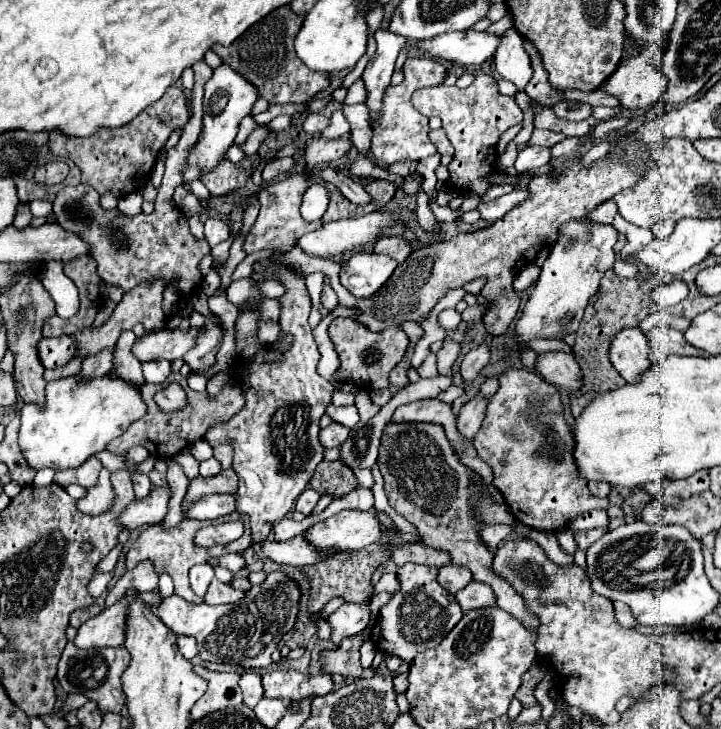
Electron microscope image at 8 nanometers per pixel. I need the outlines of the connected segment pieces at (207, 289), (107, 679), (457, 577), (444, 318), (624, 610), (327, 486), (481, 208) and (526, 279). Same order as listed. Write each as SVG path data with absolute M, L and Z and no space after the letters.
M211 270L203 281L202 291L209 297L219 289L220 285L221 278L218 272Z
M68 644L62 652L62 658L58 662L58 684L64 688L64 692L80 692L88 696L90 700L96 700L102 712L120 712L124 706L124 692L120 684L120 676L126 670L130 660L130 654L124 646L118 648L92 648L82 650L74 644Z
M450 564L450 566L442 568L442 570L438 570L438 582L450 594L456 594L456 592L460 592L462 588L466 588L472 582L472 574L462 566Z
M448 308L448 310L442 310L440 314L438 314L438 322L440 322L440 326L442 328L446 328L446 330L456 330L458 328L458 324L460 324L460 312L456 312L454 308Z
M613 602L617 622L625 628L634 628L638 625L630 608L622 602Z
M326 460L326 462L318 464L318 468L310 480L310 488L314 488L320 494L334 494L338 498L356 488L356 476L354 476L352 468L346 466L344 462L340 464L340 460L336 460L336 462Z
M514 188L510 194L506 196L500 196L500 198L494 198L490 202L480 202L478 204L478 212L484 220L492 222L496 218L502 218L508 210L512 210L516 204L520 204L522 200L529 198L530 193L528 190L518 190Z
M530 264L530 266L522 268L522 270L516 274L516 278L514 278L514 290L516 290L516 292L524 292L526 288L530 288L530 286L538 280L538 276L540 276L540 268L538 268L538 266Z

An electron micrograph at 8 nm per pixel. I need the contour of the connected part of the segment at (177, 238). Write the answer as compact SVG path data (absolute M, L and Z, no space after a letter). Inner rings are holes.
M204 60L196 62L192 68L196 74L196 82L194 82L194 90L192 90L192 118L184 126L180 142L166 154L166 170L164 170L162 184L158 188L158 196L156 196L152 214L148 214L148 216L140 214L140 216L128 218L128 216L122 216L118 210L106 212L98 204L98 198L100 198L98 192L94 192L94 188L90 188L86 184L64 186L56 194L54 214L58 218L58 224L62 228L86 238L86 242L90 244L90 250L92 250L92 258L96 258L98 274L108 286L120 286L124 290L130 290L144 280L164 278L166 282L170 282L174 276L178 276L180 294L188 294L188 292L196 290L196 286L200 282L198 262L204 254L210 252L210 246L206 244L206 240L204 242L194 240L194 236L190 234L190 228L188 228L188 220L176 206L172 206L172 196L174 196L176 186L184 184L184 170L188 168L186 160L188 160L190 148L194 146L194 142L198 142L198 136L202 132L204 84L212 76L212 68Z

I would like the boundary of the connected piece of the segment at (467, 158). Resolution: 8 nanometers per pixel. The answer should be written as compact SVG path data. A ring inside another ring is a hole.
M478 74L476 80L460 90L456 86L434 86L416 90L412 94L412 104L424 116L438 116L448 140L454 146L454 158L448 166L452 188L474 192L482 196L488 190L484 170L496 162L496 142L514 124L522 122L522 110L512 96L502 96L498 92L496 80L490 74Z

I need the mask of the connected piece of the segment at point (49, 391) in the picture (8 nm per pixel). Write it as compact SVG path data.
M66 376L46 384L46 408L40 410L36 404L24 404L18 444L32 468L52 466L56 470L74 468L90 458L94 452L118 438L128 426L140 420L148 412L146 402L136 386L124 378L98 376L78 378Z

